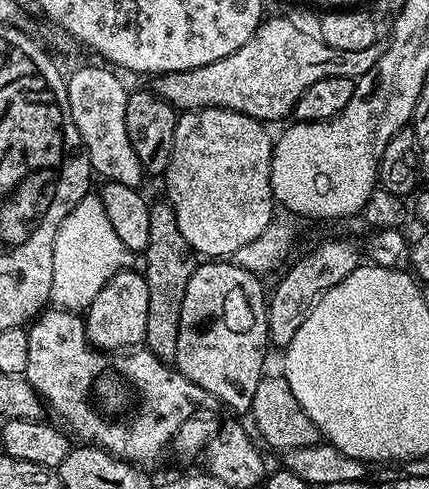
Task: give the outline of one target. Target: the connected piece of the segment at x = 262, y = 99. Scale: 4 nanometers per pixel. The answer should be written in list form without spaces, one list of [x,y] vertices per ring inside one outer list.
[[[271,16],[259,25],[259,29],[252,34],[249,42],[241,46],[229,58],[221,58],[217,62],[209,62],[209,66],[197,66],[193,70],[184,72],[165,72],[154,77],[153,90],[165,102],[169,102],[177,110],[192,112],[195,108],[224,108],[251,116],[254,120],[272,122],[271,120],[286,121],[292,115],[305,90],[313,86],[315,82],[325,80],[329,77],[349,77],[359,79],[375,68],[381,58],[386,45],[378,42],[362,50],[339,50],[329,47],[318,35],[309,34],[295,20],[287,16]]]

